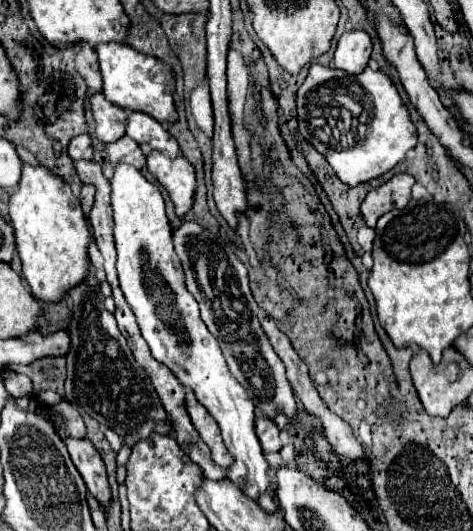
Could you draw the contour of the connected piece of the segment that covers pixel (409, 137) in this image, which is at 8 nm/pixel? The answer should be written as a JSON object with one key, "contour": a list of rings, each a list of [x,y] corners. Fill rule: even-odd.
{"contour":[[[345,31],[333,57],[333,67],[337,69],[313,63],[297,91],[299,133],[329,161],[335,175],[349,187],[387,173],[417,145],[415,125],[409,119],[397,87],[385,73],[367,67],[371,51],[371,37],[365,31]],[[353,101],[357,103],[357,115],[347,107]]]}

